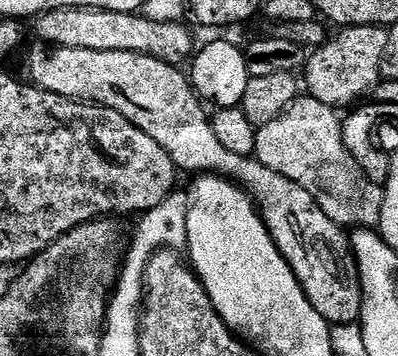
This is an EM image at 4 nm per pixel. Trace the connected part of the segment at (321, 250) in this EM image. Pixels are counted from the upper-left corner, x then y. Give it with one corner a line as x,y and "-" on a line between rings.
56,47
53,50
42,49
46,51
34,51
30,55
30,76
29,82
33,86
38,87
41,91
48,93
56,93
60,97
68,97
69,99
77,99
79,103
92,103
99,107
107,107
116,113
120,113
128,121
132,121
132,125
136,125
144,133
148,133
148,137
152,137
152,141
156,141
156,145
160,145
160,149
164,149
164,153
168,153
168,157
172,157
175,168
179,172
182,171
198,171
194,173
205,173
208,175
221,175
223,179
229,179
231,183
237,183
247,195
254,201
254,206
262,213
262,220
266,222
268,233
272,237
272,241
276,241
276,249
280,249
280,253
284,257
284,261
288,261
288,265
292,269
292,273
296,273
296,281
300,281
300,285
304,289
304,293
308,297
308,301
312,301
312,309
316,309
316,313
320,313
320,317
324,317
326,322
339,327
340,325
348,325
349,323
358,323
362,318
362,286
360,285
360,277
358,276
358,258
354,256
354,251
350,247
350,235
343,228
336,225
336,221
332,221
328,217
328,213
324,213
318,207
318,202
312,197
312,193
308,193
308,189
300,189
300,185
296,185
296,181
288,181
288,177
280,177
280,173
268,169
268,165
264,165
259,159
237,155
229,149
224,149
224,145
220,145
219,139
216,137
216,129
212,122
211,116
206,116
207,108
204,106
198,94
194,92
190,85
187,72
185,70
168,65
164,61
156,61
156,57
148,57
140,53
100,53
96,49
68,49
67,47

